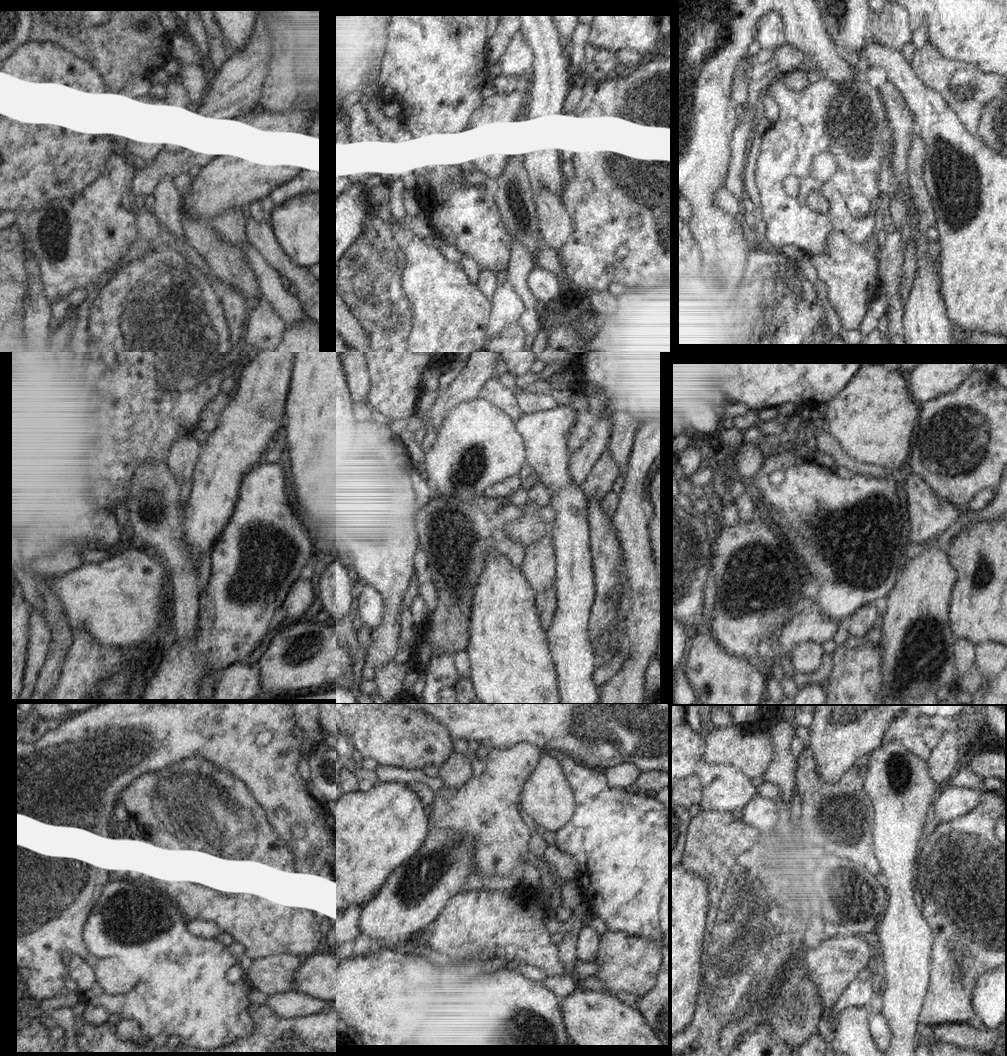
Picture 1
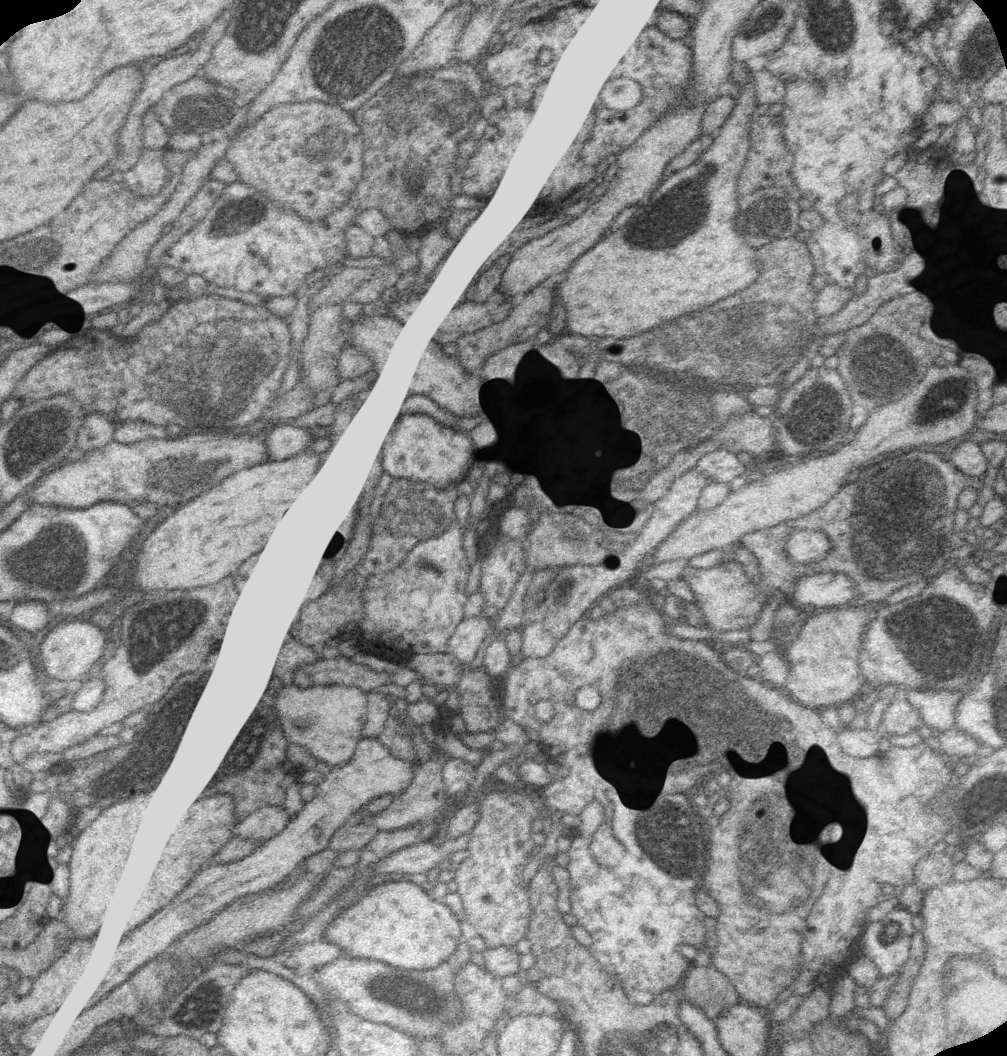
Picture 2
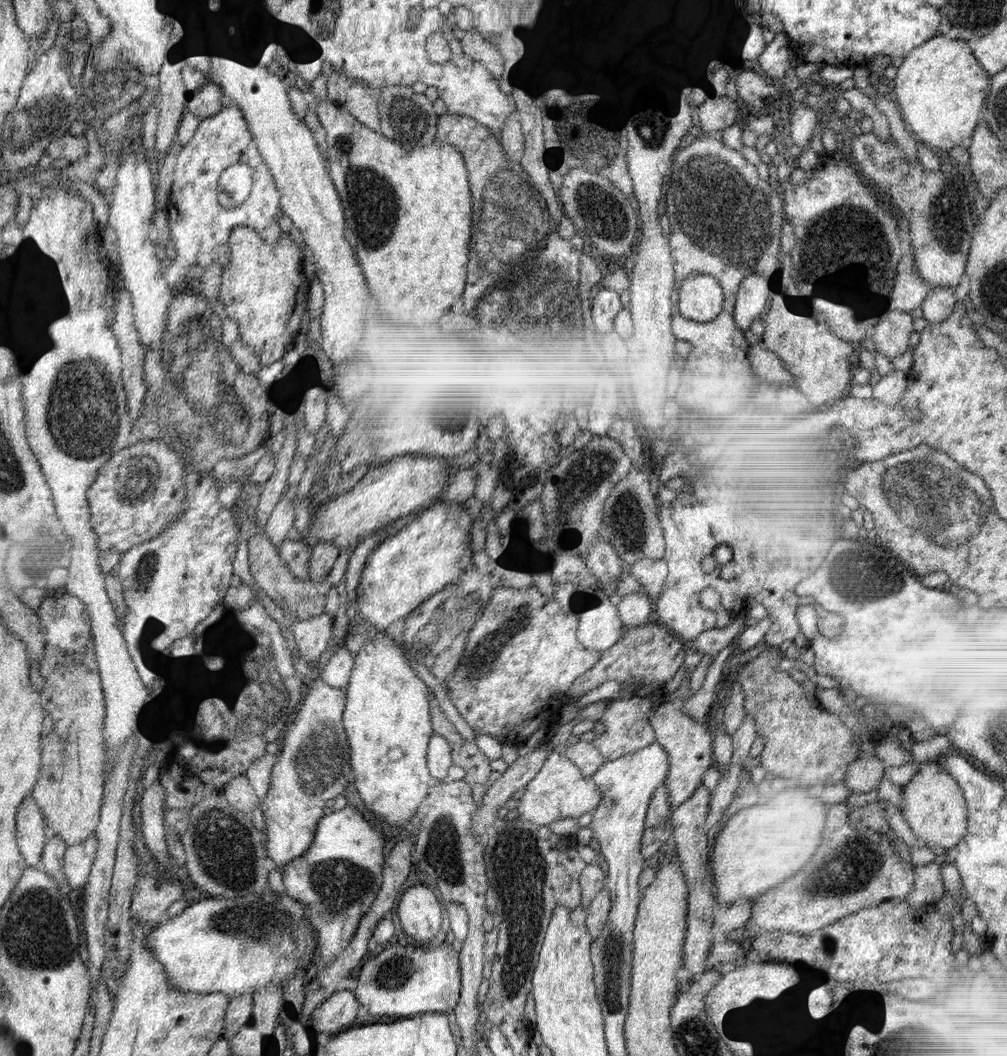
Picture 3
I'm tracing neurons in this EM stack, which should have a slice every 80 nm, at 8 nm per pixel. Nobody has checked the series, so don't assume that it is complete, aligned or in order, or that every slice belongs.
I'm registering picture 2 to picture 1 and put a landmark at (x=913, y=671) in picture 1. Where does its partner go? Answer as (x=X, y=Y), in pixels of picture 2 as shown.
(x=949, y=810)

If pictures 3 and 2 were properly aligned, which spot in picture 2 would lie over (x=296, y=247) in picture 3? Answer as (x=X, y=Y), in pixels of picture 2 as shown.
(x=595, y=177)

